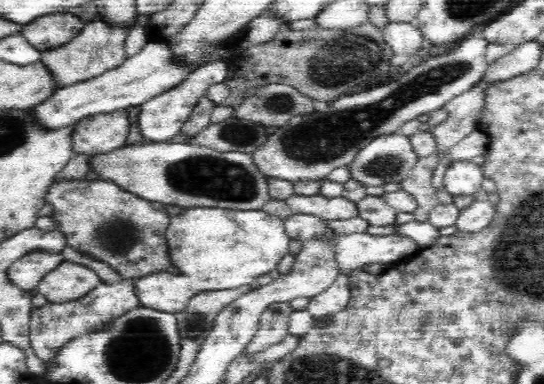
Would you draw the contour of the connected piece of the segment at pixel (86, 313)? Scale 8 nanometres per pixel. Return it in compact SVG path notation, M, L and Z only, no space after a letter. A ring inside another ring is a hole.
M134 279L119 280L118 283L100 282L90 293L64 303L48 303L44 307L34 308L31 313L30 339L35 354L46 363L50 363L58 349L70 339L90 332L98 332L107 327L112 320L125 315L139 306Z

